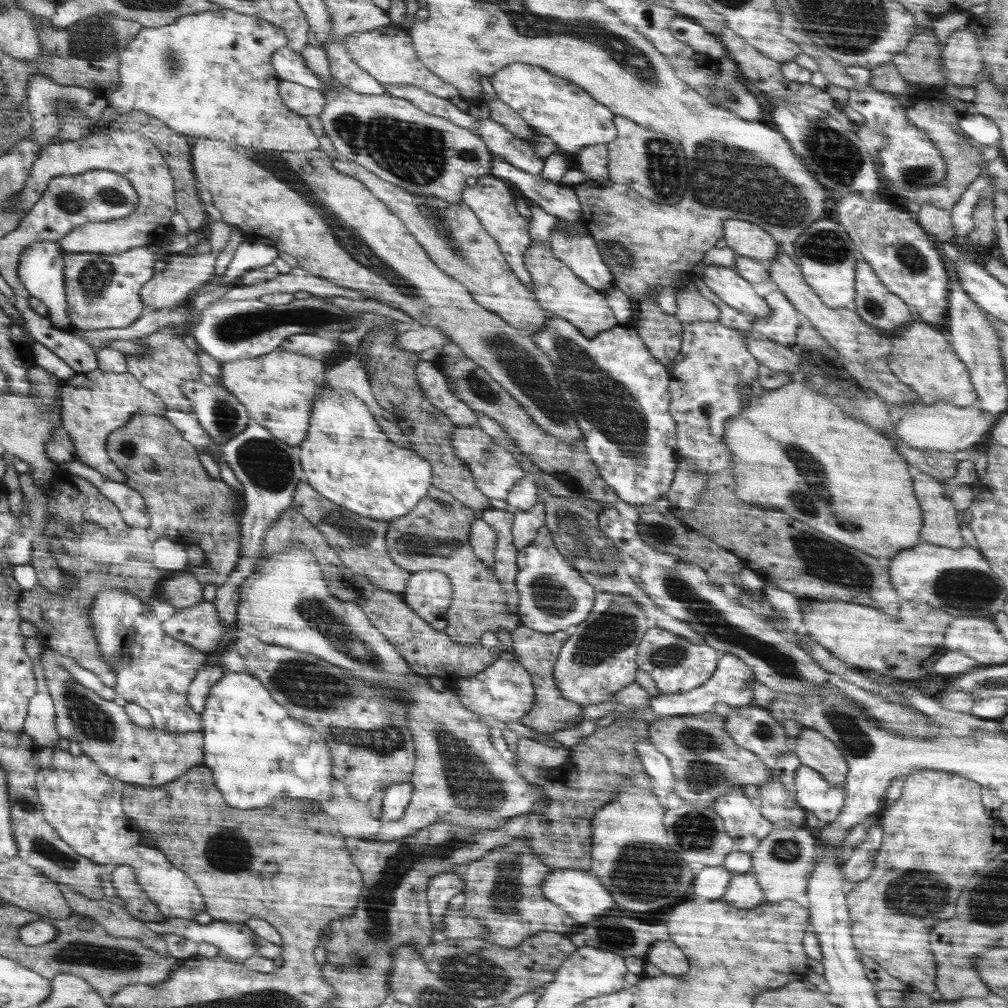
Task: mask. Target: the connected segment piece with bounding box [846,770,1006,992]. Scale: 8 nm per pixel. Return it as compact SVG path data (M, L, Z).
M922 770L907 776L902 796L879 813L878 823L884 828L884 836L874 872L846 894L846 904L850 910L848 916L852 920L851 932L857 952L873 958L888 973L905 982L907 990L932 992L936 990L934 980L937 972L928 942L930 930L940 920L954 916L954 904L972 874L986 868L986 864L1004 850L1006 828L1000 820L986 814L980 800L980 786L976 782L966 780L960 774L940 770Z

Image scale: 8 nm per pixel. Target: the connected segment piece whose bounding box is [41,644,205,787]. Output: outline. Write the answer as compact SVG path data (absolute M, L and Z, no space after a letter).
M44 644L41 663L47 689L55 706L59 738L76 741L84 755L92 757L102 772L126 779L128 784L157 787L180 778L189 768L204 763L204 734L200 731L171 733L157 728L138 728L128 720L120 702L108 702L75 681L61 665L60 655Z

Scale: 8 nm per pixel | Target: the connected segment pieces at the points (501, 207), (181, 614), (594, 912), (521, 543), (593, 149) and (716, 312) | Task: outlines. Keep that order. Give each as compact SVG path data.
M493 175L478 177L476 184L466 188L461 195L461 202L473 209L480 218L481 224L484 225L485 231L494 237L494 240L500 245L509 267L517 273L518 278L527 286L527 289L533 292L533 282L523 261L524 251L531 243L528 232L529 222L516 210L515 199L505 181Z
M212 601L178 609L178 612L163 624L165 632L170 636L184 641L204 654L212 654L225 634L217 605Z
M554 869L550 870L542 883L542 896L545 896L546 900L560 905L580 924L586 924L586 922L592 922L594 918L600 918L608 910L616 910L617 902L610 898L610 892L600 882L598 875L590 871Z
M537 501L533 508L513 512L513 544L518 550L528 546L536 538L539 529L545 525L545 503Z
M593 144L580 148L577 152L579 170L586 176L586 182L604 185L609 182L607 144Z
M682 290L679 292L679 294L677 294L677 307L679 309L674 317L676 317L683 324L700 320L714 322L719 320L721 313L718 306L716 306L713 302L710 302L706 296L704 296L703 292L699 292L698 290Z

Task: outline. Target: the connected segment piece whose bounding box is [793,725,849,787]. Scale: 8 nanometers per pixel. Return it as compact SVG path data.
M803 725L794 739L793 751L802 765L819 772L832 786L847 782L849 766L838 747L823 734Z

